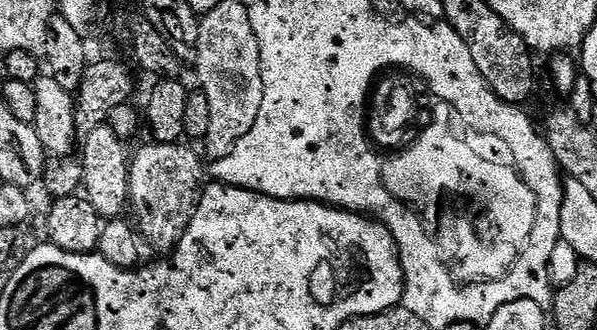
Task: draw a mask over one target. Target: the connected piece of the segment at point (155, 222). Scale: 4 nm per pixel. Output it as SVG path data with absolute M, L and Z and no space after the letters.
M152 142L134 152L130 162L130 202L139 215L138 229L146 246L162 255L169 255L184 237L196 207L207 186L207 167L185 143Z

